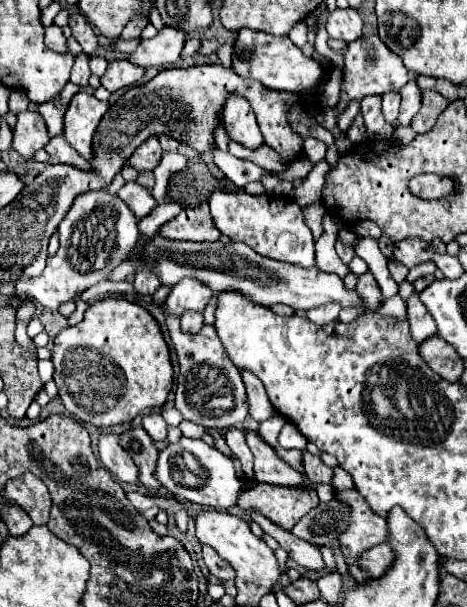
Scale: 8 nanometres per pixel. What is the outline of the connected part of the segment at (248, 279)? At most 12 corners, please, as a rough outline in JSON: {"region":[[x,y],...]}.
{"region":[[140,237],[160,285],[200,279],[258,305],[362,307],[338,275],[244,243]]}

